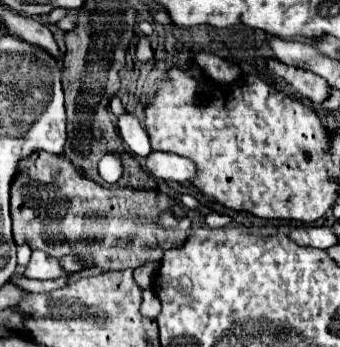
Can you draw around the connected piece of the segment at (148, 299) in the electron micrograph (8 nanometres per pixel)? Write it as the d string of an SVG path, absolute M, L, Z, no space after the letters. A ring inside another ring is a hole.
M152 289L142 291L142 307L140 307L144 317L154 319L160 313L160 299L156 297L156 293Z

